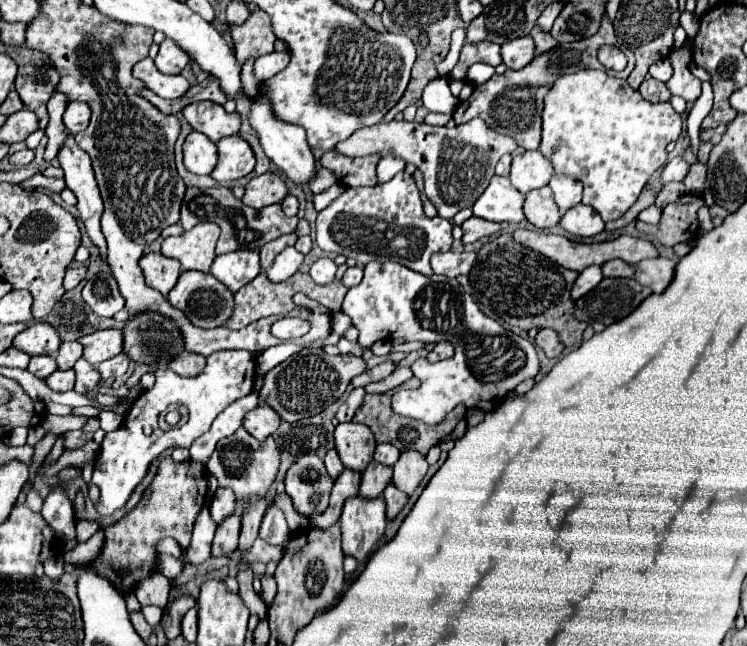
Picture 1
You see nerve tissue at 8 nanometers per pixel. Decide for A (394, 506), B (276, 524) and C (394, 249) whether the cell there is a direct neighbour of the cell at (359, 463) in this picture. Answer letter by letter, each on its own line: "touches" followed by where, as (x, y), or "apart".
A: apart
B: apart
C: apart

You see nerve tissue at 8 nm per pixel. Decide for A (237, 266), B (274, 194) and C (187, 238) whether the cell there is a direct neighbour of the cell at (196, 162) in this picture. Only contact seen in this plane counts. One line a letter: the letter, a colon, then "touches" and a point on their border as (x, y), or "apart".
A: apart
B: apart
C: apart

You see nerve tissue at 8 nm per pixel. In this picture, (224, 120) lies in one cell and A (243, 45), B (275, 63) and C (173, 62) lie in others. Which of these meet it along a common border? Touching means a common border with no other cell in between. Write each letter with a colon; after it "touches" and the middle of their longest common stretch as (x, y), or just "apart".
A: apart
B: apart
C: apart

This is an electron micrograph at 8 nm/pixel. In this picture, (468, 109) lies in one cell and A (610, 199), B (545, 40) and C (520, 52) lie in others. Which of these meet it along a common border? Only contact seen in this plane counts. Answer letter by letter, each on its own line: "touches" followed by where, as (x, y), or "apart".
A: touches (549, 91)
B: touches (548, 50)
C: touches (524, 66)

